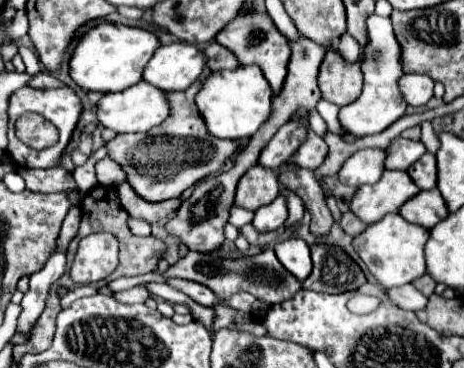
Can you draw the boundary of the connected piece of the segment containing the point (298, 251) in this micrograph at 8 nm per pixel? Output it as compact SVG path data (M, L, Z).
M288 238L274 244L274 252L278 260L284 264L288 272L292 272L300 282L306 280L312 272L312 260L310 260L310 248L300 238Z

